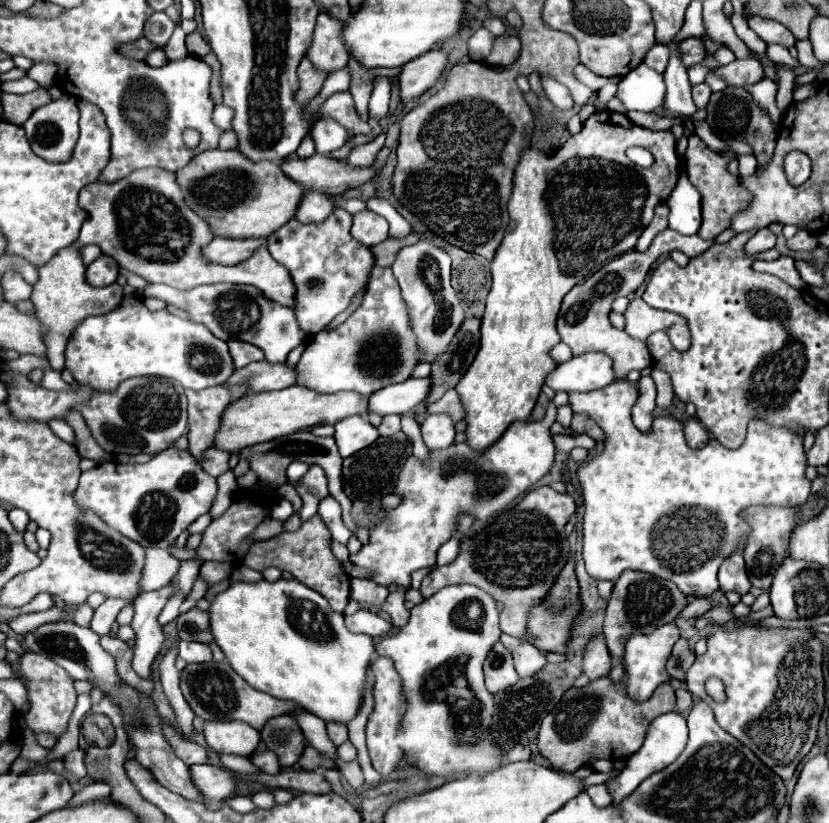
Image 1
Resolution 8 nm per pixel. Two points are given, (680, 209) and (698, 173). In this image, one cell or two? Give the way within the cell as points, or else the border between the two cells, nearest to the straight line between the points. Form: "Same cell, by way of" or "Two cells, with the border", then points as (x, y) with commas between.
Two cells, with the border (684, 170), (687, 172), (691, 183), (697, 186), (702, 197), (702, 223), (697, 234)

